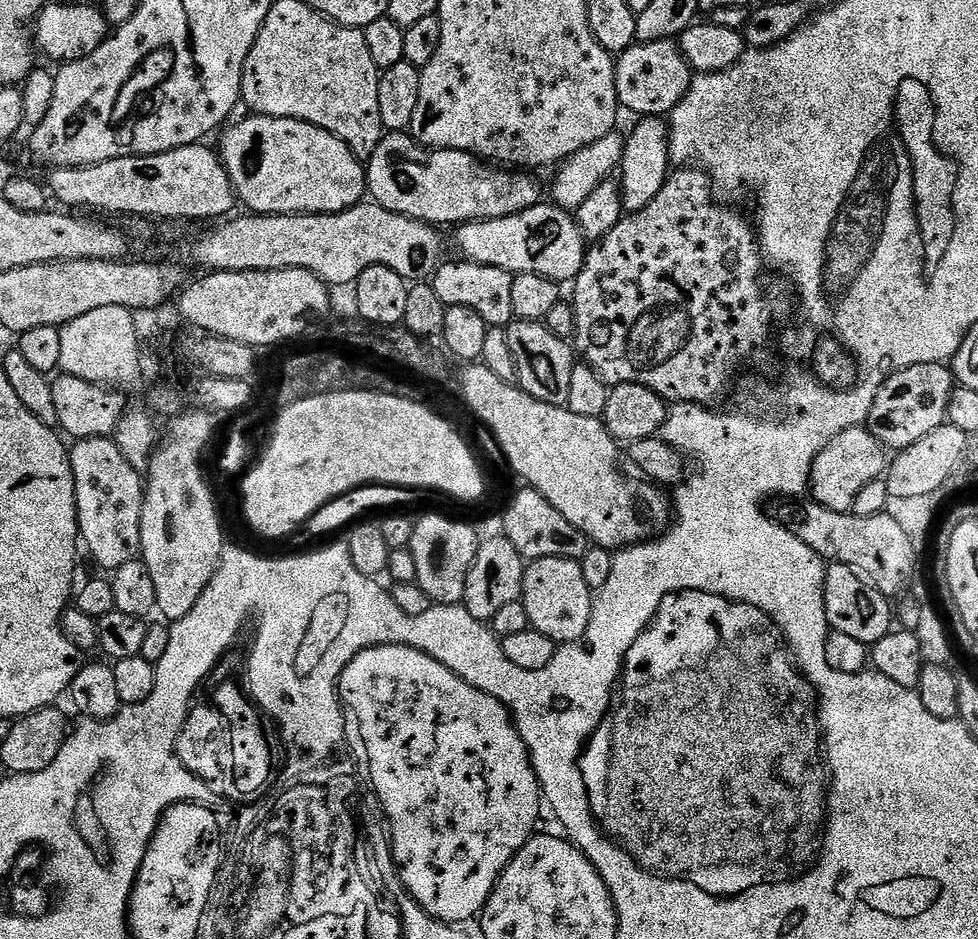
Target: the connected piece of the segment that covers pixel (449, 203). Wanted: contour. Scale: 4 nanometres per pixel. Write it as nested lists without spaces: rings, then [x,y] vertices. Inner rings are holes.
[[[388,134],[385,135],[384,141],[378,146],[378,150],[374,150],[372,156],[366,160],[366,188],[370,193],[371,199],[375,203],[380,204],[386,210],[397,212],[400,216],[409,216],[415,220],[421,220],[423,224],[431,224],[433,226],[441,226],[440,224],[452,224],[451,226],[459,226],[469,222],[478,220],[497,220],[498,218],[506,218],[507,216],[516,216],[522,210],[532,208],[534,205],[541,203],[540,184],[535,180],[535,175],[529,174],[524,170],[511,170],[507,172],[504,168],[487,168],[485,161],[479,156],[473,156],[471,152],[459,152],[458,150],[450,150],[449,148],[437,148],[435,150],[422,150],[421,145],[417,144],[408,134]]]

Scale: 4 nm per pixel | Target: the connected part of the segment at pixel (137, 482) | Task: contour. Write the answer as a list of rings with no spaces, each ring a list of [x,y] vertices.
[[[95,436],[94,438],[86,438],[85,440],[77,440],[71,445],[70,455],[72,458],[72,473],[74,474],[74,482],[76,483],[76,509],[78,510],[78,522],[80,523],[80,540],[88,547],[88,552],[92,555],[92,560],[100,568],[108,568],[107,570],[115,570],[126,566],[126,562],[137,559],[140,556],[140,543],[142,542],[142,506],[144,505],[144,485],[141,473],[134,470],[134,466],[130,466],[130,462],[126,462],[126,458],[122,458],[122,450],[118,450],[115,439],[106,436]]]

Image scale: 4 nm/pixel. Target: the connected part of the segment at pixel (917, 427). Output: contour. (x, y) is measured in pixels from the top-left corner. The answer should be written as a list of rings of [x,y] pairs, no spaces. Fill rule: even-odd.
[[[909,364],[901,367],[885,379],[878,394],[874,398],[874,406],[870,406],[870,414],[866,421],[869,434],[883,444],[885,449],[901,450],[914,445],[919,439],[926,438],[932,430],[937,430],[946,424],[948,418],[948,403],[954,389],[952,369],[943,364]]]

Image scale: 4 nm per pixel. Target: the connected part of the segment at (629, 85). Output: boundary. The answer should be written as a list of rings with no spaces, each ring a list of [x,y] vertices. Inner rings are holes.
[[[675,39],[655,40],[649,44],[637,42],[619,53],[615,61],[620,107],[625,113],[633,112],[636,118],[667,117],[678,106],[678,102],[682,102],[686,90],[692,85],[694,73]]]

